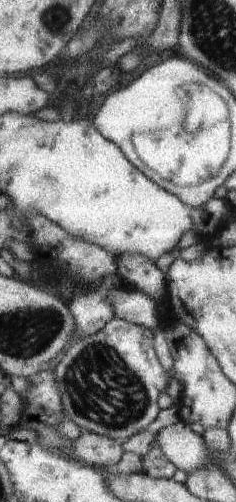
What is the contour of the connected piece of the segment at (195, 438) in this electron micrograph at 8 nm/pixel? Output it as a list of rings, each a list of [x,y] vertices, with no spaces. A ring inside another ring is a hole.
[[[182,420],[161,429],[156,434],[155,441],[167,460],[186,473],[198,469],[210,459],[202,436],[191,431],[189,425]]]

